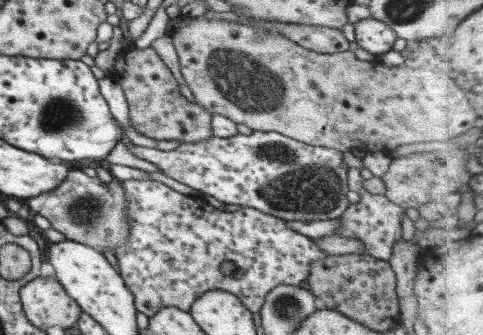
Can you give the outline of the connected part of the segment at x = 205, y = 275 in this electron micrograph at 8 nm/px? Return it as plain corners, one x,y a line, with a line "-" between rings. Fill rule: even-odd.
142,179
142,180
125,180
121,181
121,185
124,191
124,196
127,202
127,217
129,222
129,232
127,242
117,246
113,251
113,254
117,260
118,268
120,269
119,275
122,277
126,288
130,291
133,296
133,303
135,309
138,312
142,312
147,317
151,317
158,309
167,306
173,306
180,310
188,312
189,306
194,302
194,299
200,294
205,293
207,290
220,289
227,293
233,294
242,304
251,312
256,313
262,306
263,300
266,294
270,292
275,286
278,285
292,285
301,286
307,279
309,273
309,264
325,257
325,252
318,248
318,245
310,238
298,234
295,230
289,229
287,224
279,218
264,214
259,210
254,210
248,207
240,207
234,212
229,211
218,211
216,207
212,207
204,198
198,196
190,196
180,194
174,191
169,186
164,185
159,181
153,179
-
222,262
232,262
234,266
233,271
229,274
222,274
220,271
220,264
-
236,270
242,270
241,277
235,277
234,272

